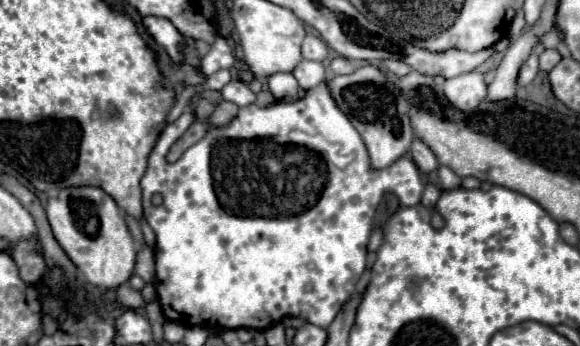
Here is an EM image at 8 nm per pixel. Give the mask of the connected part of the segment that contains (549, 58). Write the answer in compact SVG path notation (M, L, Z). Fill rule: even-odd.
M546 49L546 51L538 57L538 63L540 63L540 69L542 69L542 71L550 71L558 61L560 61L560 53L554 51L554 49Z

